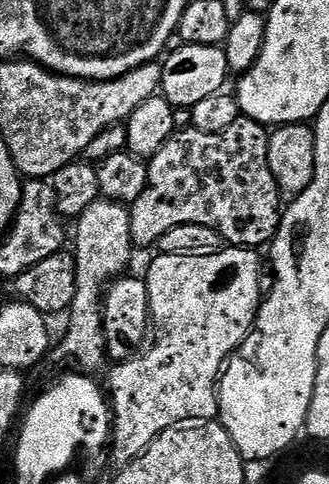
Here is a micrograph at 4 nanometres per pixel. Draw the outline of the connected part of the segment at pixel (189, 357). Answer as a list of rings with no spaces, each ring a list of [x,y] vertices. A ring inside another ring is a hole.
[[[225,248],[213,256],[173,256],[172,254],[156,253],[155,259],[151,262],[151,267],[145,273],[147,291],[149,292],[149,308],[151,309],[151,326],[153,327],[153,338],[155,334],[155,343],[151,350],[144,349],[121,362],[112,365],[111,370],[111,392],[109,388],[109,402],[113,407],[113,433],[110,435],[109,454],[119,461],[119,464],[126,464],[138,458],[140,454],[145,453],[149,444],[161,432],[165,432],[174,426],[181,426],[189,422],[210,422],[219,417],[219,379],[225,369],[225,363],[236,353],[235,349],[247,338],[247,333],[252,333],[255,319],[259,313],[261,305],[261,295],[257,292],[257,272],[261,261],[260,255],[251,248]]]

